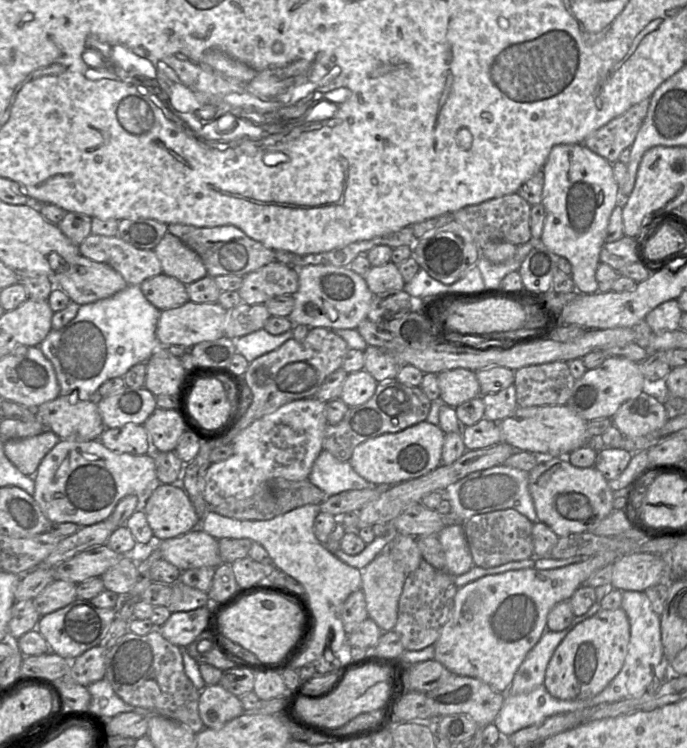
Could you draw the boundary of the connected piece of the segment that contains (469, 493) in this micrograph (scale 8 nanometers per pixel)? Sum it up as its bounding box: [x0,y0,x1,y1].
[444,464,539,523]

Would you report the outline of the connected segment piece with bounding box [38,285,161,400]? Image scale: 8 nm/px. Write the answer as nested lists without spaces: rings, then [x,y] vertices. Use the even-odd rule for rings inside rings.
[[[128,285],[111,297],[81,305],[76,317],[61,329],[51,330],[38,346],[52,363],[62,395],[74,395],[82,400],[96,400],[100,386],[106,381],[123,377],[129,369],[146,363],[159,348],[156,327],[161,311],[144,296],[140,285]]]

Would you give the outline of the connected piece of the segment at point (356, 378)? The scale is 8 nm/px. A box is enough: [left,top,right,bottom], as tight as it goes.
[339,369,378,408]

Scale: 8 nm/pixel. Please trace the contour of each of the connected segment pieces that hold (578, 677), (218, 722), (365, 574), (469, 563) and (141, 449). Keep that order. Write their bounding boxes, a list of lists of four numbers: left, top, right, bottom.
[[544,610,630,700],[198,683,244,728],[362,553,408,632],[438,524,474,576],[100,423,152,455]]

